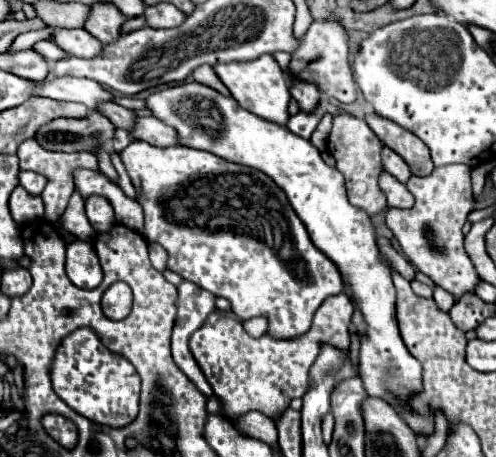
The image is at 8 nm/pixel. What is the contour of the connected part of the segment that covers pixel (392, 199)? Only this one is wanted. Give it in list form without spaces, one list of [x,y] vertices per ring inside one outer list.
[[[387,172],[381,174],[379,178],[379,186],[383,190],[383,194],[387,196],[387,208],[411,208],[415,204],[413,194],[407,190],[405,184],[397,182],[393,176],[389,176]]]

